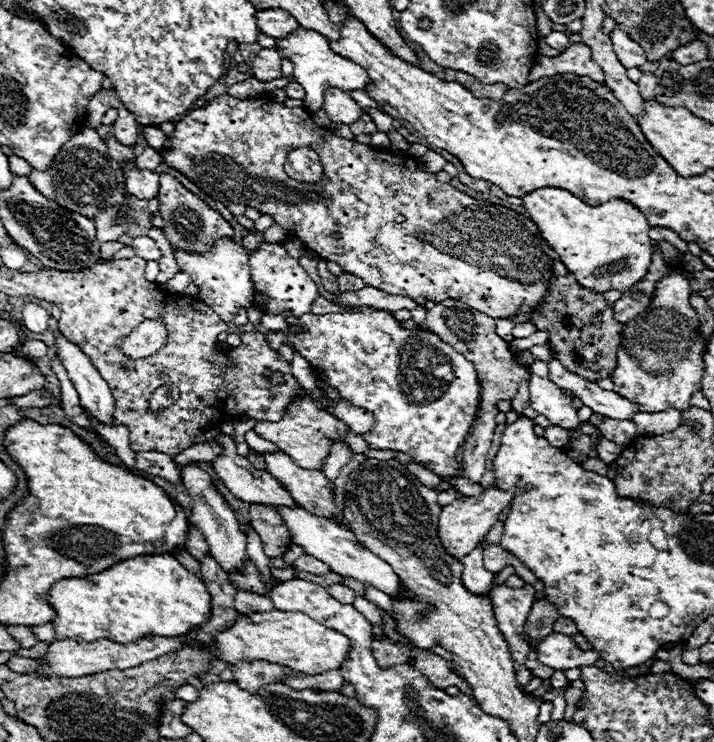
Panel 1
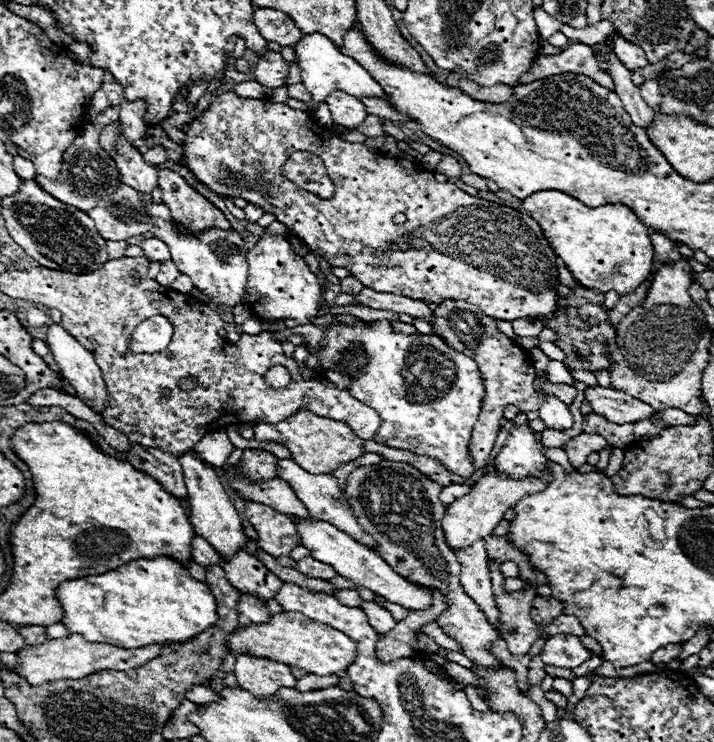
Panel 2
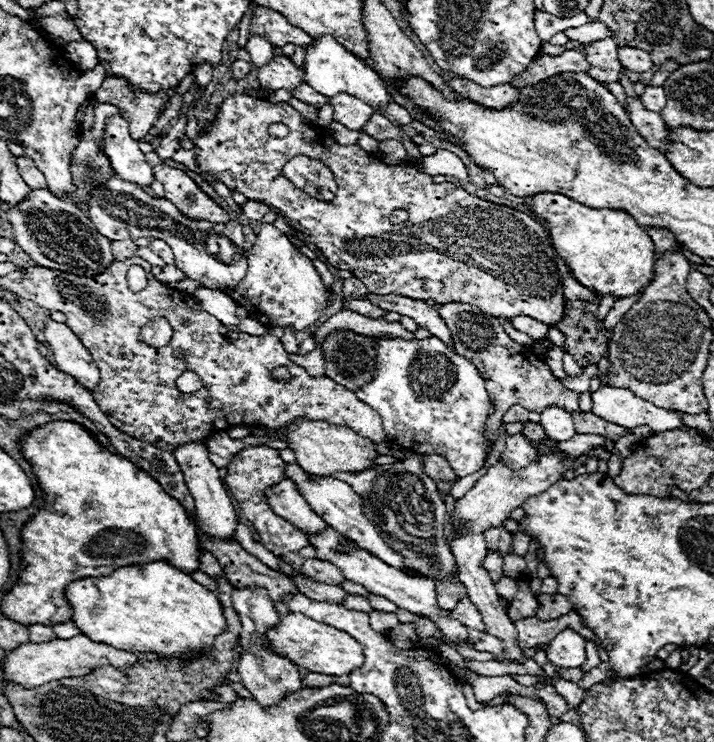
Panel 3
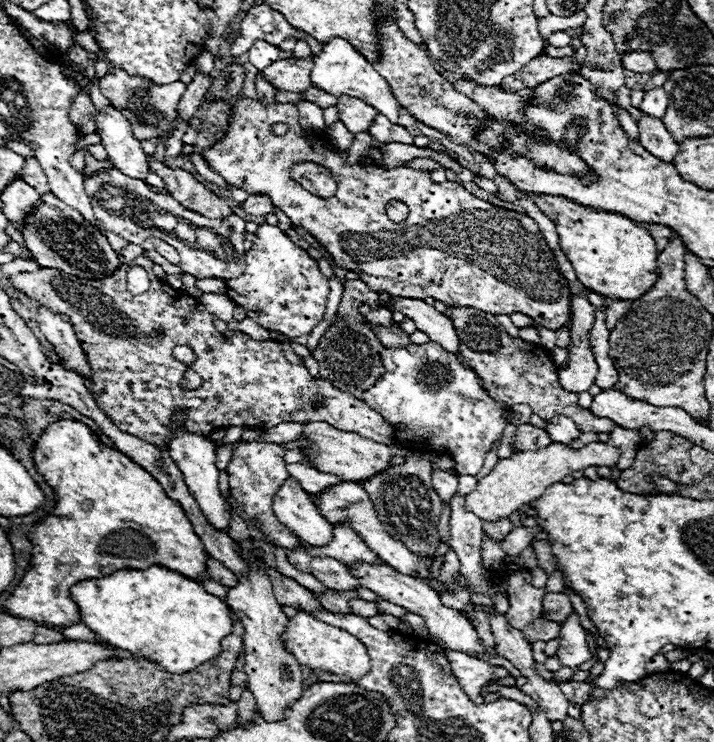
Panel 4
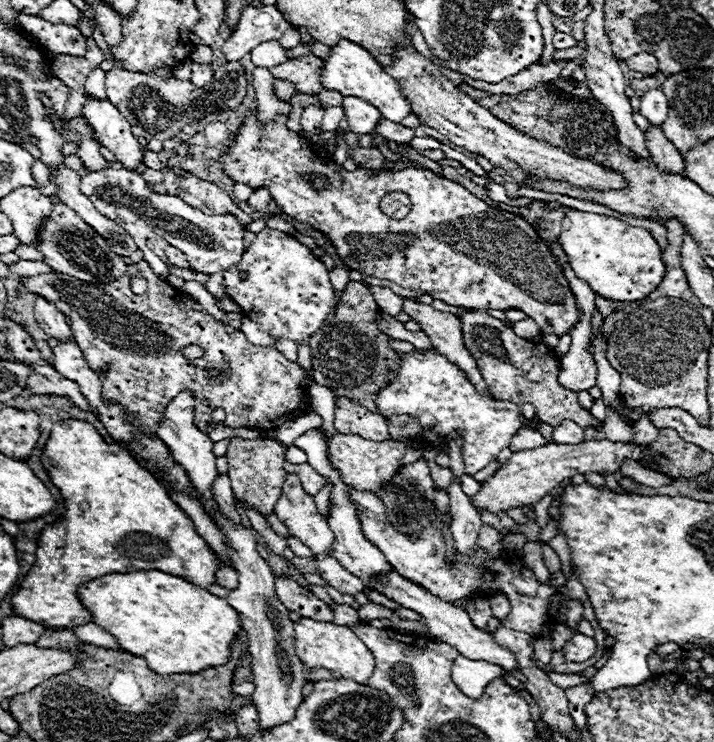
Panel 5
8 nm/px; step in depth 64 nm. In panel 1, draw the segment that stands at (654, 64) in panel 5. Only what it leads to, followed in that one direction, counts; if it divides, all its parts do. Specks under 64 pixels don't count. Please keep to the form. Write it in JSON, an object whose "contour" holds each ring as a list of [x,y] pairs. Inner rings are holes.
{"contour":[[[616,26],[610,34],[612,38],[612,46],[614,52],[618,56],[618,60],[626,66],[626,68],[638,68],[642,64],[646,64],[646,52],[642,50],[640,44],[636,44],[634,40],[628,38],[628,34],[624,30],[620,30],[620,26]]]}

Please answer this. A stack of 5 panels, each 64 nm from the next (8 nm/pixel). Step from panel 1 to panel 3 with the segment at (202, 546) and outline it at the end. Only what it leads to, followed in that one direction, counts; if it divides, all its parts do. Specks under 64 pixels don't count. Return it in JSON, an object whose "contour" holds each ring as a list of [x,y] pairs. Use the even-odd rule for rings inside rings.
{"contour":[[[202,550],[200,570],[206,572],[208,576],[212,576],[212,578],[216,578],[216,576],[224,576],[224,578],[226,578],[226,572],[222,572],[222,566],[218,564],[218,560],[216,560],[208,550]]]}

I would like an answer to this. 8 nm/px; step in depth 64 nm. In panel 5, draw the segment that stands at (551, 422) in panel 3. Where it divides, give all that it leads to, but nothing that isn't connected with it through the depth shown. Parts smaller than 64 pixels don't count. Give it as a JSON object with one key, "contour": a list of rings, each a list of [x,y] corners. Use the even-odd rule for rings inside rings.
{"contour":[[[564,420],[560,426],[554,428],[554,442],[556,444],[580,444],[584,442],[584,428],[580,428],[572,420]]]}

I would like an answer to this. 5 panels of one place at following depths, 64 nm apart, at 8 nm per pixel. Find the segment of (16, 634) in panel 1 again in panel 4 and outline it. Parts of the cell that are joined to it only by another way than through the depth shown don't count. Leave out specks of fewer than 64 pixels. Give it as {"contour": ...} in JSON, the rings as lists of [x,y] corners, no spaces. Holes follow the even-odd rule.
{"contour":[[[38,626],[36,636],[34,636],[35,644],[52,644],[53,642],[64,642],[68,640],[62,632],[54,630],[54,628],[46,628],[46,626]]]}

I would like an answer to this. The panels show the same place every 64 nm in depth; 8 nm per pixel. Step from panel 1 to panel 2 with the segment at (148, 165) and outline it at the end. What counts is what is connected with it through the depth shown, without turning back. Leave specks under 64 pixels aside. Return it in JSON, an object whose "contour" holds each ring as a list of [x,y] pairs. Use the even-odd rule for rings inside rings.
{"contour":[[[163,145],[154,146],[154,148],[150,148],[150,150],[144,154],[144,160],[146,160],[148,164],[152,164],[152,166],[158,166],[158,164],[162,164],[162,162],[168,160],[168,152],[166,152],[166,148],[164,148]]]}

